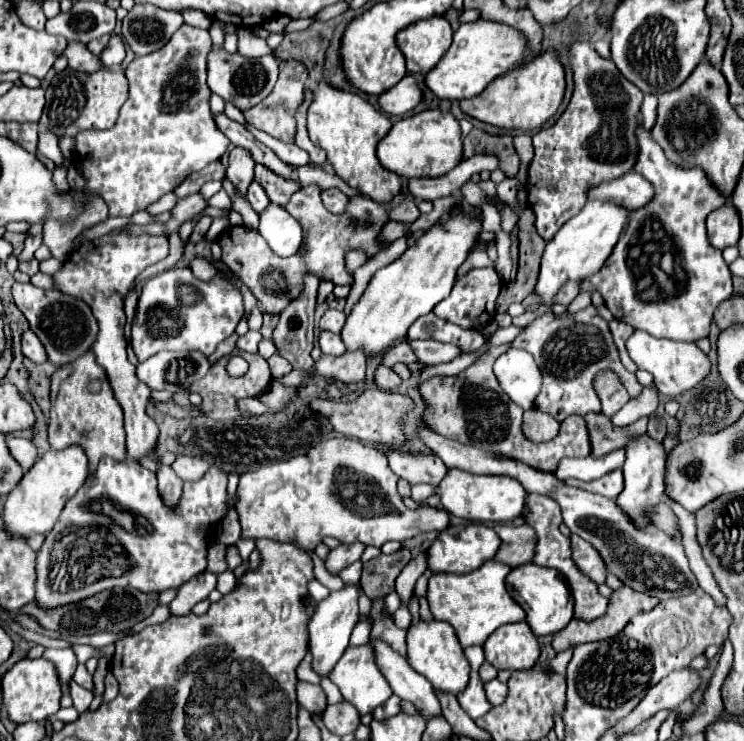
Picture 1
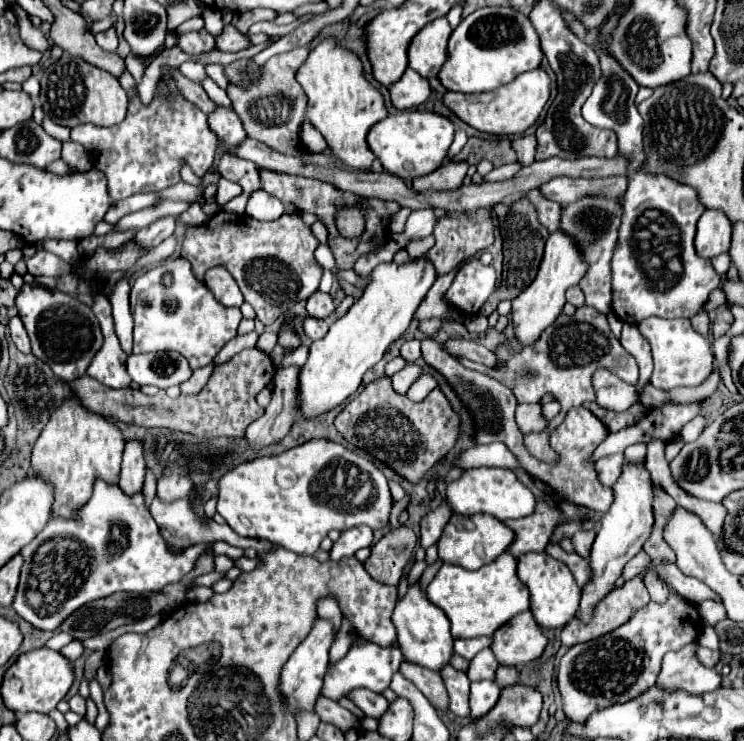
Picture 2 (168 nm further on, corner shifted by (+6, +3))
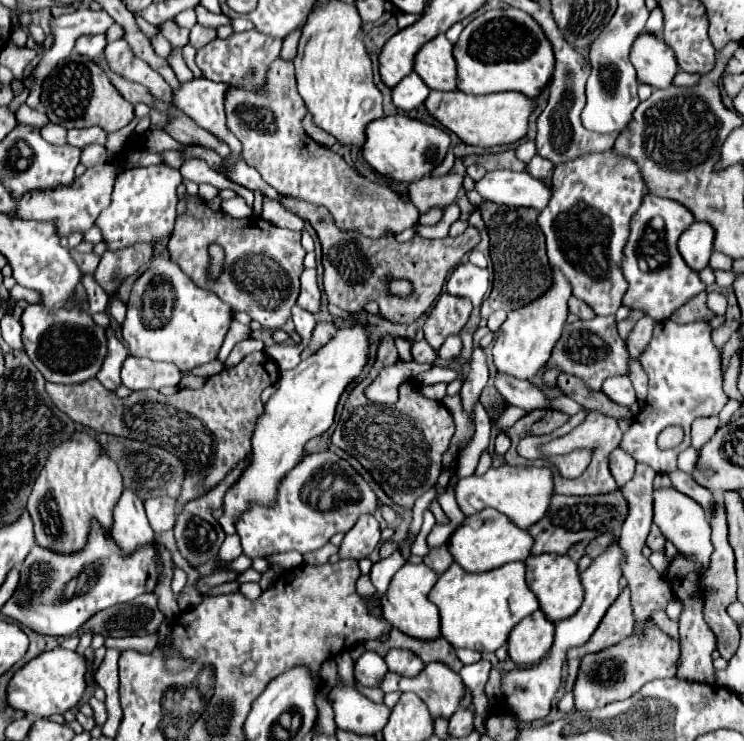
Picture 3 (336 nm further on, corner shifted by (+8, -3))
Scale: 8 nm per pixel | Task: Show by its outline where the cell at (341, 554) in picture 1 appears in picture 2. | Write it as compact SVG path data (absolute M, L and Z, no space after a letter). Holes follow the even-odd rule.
M354 526L354 528L342 532L342 536L334 542L334 546L330 550L330 558L340 560L340 558L346 558L346 556L354 556L356 550L372 546L372 540L374 540L372 528Z

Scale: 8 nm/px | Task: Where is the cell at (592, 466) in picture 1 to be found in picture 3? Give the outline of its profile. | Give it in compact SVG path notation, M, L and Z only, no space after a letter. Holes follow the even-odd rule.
M664 320L656 322L652 340L642 354L640 364L650 378L648 400L632 420L630 428L624 432L620 448L632 454L636 462L644 462L658 474L666 474L676 470L678 454L690 446L692 420L700 416L720 414L720 410L728 402L728 396L722 390L720 350L710 342L710 326L706 322L676 324L672 320ZM668 426L680 426L684 430L684 440L676 448L660 450L656 438Z

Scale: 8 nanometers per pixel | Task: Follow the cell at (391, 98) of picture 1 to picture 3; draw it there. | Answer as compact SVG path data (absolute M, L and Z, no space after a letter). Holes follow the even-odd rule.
M410 72L398 86L392 90L392 102L398 110L410 112L418 108L428 98L428 86L422 82L422 78L416 72Z

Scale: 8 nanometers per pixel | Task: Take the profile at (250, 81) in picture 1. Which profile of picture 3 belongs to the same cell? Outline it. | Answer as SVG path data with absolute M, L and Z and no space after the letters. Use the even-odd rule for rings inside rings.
M172 20L164 22L164 24L160 26L160 32L162 32L162 36L166 36L166 38L172 42L174 48L184 48L184 46L190 44L190 38L188 38L190 30L186 30L186 28L178 28Z

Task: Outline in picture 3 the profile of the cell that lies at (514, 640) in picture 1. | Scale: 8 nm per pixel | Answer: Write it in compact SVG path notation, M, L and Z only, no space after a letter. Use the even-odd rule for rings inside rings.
M536 610L512 628L508 636L508 656L516 666L534 666L546 658L554 642L554 624L548 622L542 610Z

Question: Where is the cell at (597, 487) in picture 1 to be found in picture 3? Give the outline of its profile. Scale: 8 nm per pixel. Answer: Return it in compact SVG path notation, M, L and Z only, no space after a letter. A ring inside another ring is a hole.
M616 448L612 454L610 454L610 472L618 484L618 488L622 488L634 474L634 458L630 454L626 454L624 450Z

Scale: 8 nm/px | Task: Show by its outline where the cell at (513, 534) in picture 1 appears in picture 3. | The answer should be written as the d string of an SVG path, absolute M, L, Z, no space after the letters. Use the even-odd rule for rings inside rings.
M620 490L606 496L552 496L544 518L528 528L534 538L532 554L566 554L568 548L580 540L592 540L600 534L618 534L626 516L628 504Z

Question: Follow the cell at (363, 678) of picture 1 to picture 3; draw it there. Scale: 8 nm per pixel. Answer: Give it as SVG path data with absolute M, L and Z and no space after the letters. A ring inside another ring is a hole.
M364 652L354 664L354 678L366 688L380 688L384 674L388 674L388 666L384 658L374 652Z

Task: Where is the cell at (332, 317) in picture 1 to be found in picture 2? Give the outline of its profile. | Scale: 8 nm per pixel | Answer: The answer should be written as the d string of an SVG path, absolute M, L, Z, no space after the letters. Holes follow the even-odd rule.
M316 290L308 302L306 302L306 312L314 318L326 318L330 312L334 310L334 304L332 304L332 296L330 294L324 294L320 290Z

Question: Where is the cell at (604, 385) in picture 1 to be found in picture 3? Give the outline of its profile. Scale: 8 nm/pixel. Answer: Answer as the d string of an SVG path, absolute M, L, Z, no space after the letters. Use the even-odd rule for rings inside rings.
M608 378L602 384L602 390L612 402L616 402L620 406L630 408L632 404L636 404L636 394L634 394L630 378Z

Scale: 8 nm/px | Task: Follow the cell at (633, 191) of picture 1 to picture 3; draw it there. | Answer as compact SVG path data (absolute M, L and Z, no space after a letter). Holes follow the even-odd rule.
M512 170L488 172L480 182L476 182L476 190L488 202L536 210L544 210L544 206L548 206L548 198L552 196L550 186L542 180L536 180L526 172Z

